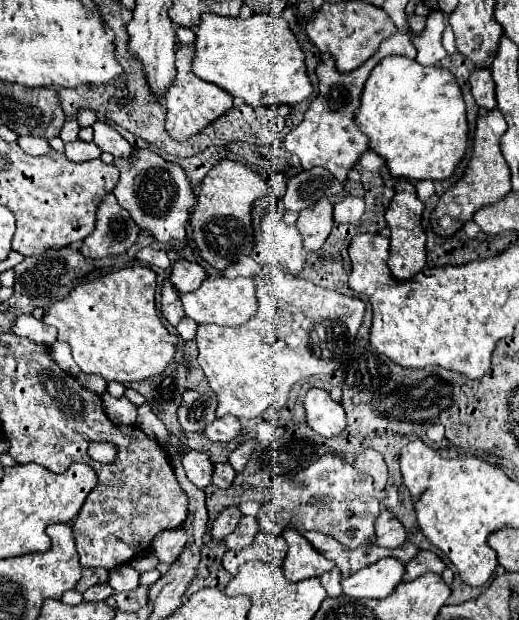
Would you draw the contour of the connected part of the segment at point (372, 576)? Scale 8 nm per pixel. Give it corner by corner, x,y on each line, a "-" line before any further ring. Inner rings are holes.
383,558
373,566
365,566
347,578
341,578
345,596
351,598
385,598
401,582
405,572
403,562
395,558

